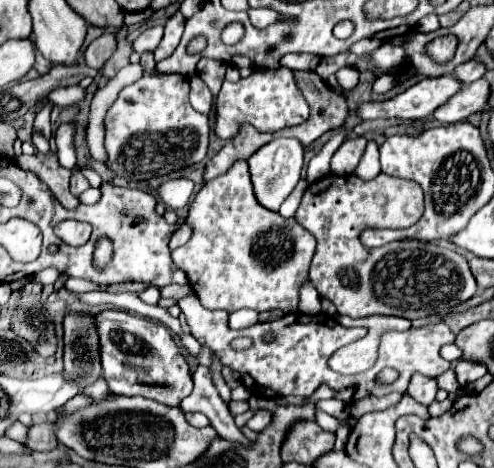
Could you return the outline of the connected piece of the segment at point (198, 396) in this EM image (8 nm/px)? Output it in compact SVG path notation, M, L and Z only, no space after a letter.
M199 365L195 375L193 375L193 393L181 403L181 409L187 411L201 411L209 417L211 425L215 427L217 433L221 433L221 437L227 437L231 441L245 441L249 443L249 439L245 435L241 435L241 431L237 429L237 425L233 423L233 415L229 413L229 407L223 403L223 399L219 397L217 387L213 385L213 377L211 371L205 365Z

